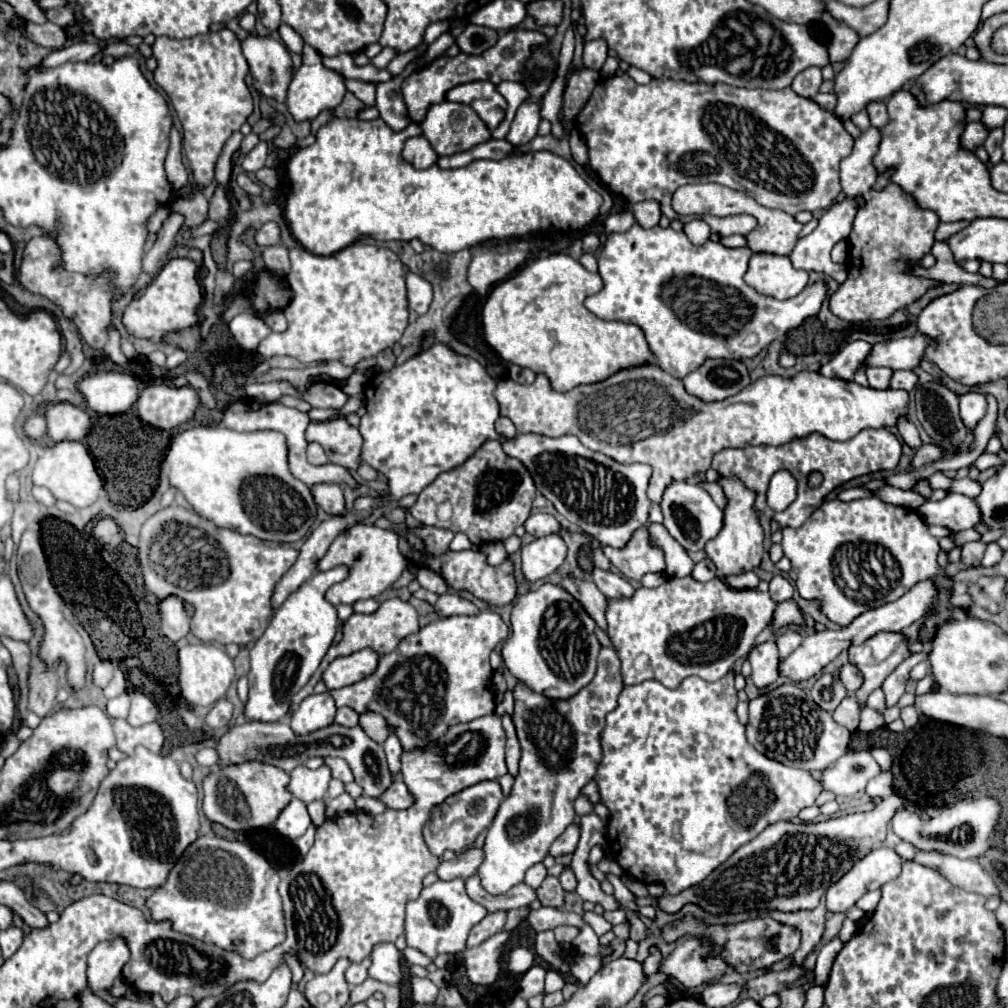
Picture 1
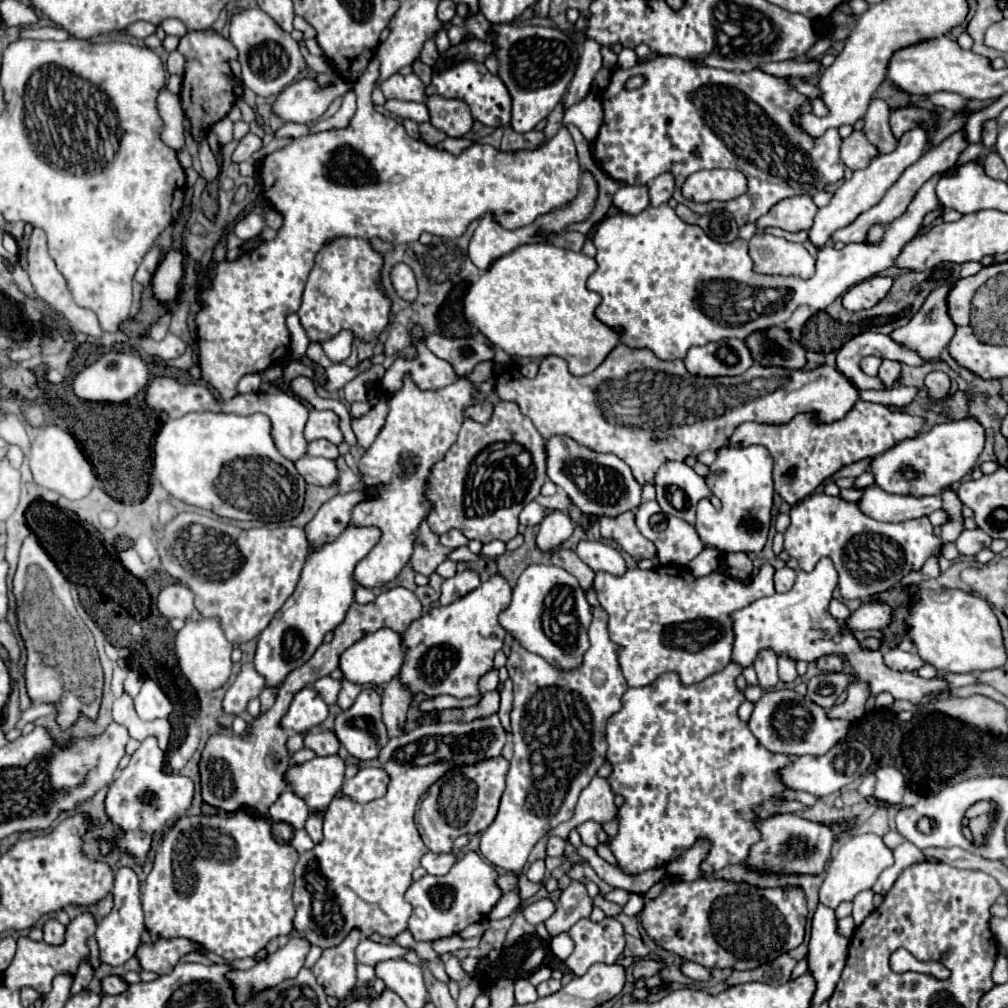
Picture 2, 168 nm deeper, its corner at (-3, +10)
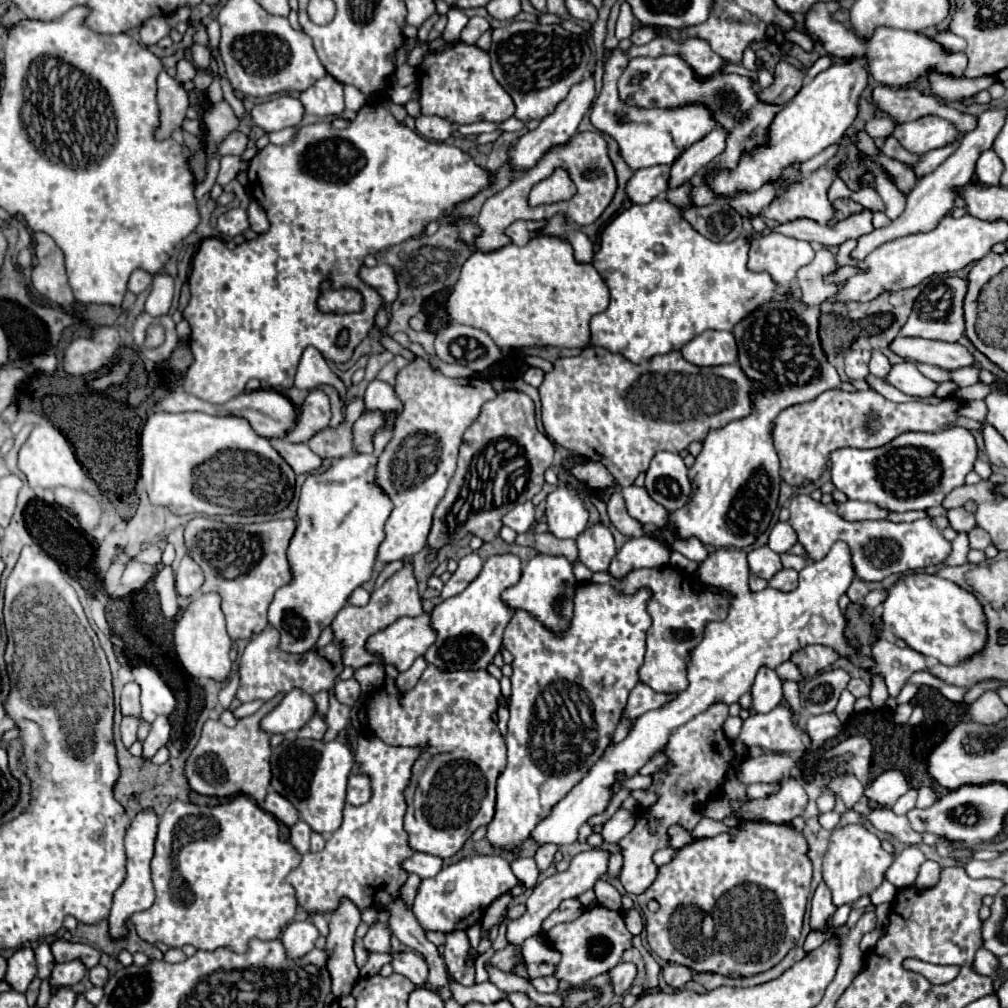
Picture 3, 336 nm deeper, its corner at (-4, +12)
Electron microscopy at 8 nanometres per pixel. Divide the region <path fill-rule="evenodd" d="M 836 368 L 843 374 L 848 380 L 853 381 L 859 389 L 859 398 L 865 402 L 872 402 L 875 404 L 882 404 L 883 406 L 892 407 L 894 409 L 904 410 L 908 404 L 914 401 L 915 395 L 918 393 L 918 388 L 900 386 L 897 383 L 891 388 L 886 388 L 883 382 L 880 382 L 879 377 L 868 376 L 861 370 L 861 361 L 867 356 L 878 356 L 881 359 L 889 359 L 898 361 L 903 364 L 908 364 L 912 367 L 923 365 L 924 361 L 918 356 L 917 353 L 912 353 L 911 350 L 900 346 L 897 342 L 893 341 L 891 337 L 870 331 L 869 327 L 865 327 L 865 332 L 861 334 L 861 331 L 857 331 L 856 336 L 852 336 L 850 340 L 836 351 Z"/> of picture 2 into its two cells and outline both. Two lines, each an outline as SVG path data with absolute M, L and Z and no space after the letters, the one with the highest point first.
M865 327L863 334L857 331L856 336L852 336L836 353L836 368L860 390L886 389L879 377L868 376L861 370L861 361L867 356L878 356L912 367L924 364L917 353L900 346L885 334L870 331L869 327Z
M897 383L891 388L882 390L860 390L859 398L865 402L882 404L883 406L892 407L894 409L904 410L908 404L914 401L918 388L900 386Z

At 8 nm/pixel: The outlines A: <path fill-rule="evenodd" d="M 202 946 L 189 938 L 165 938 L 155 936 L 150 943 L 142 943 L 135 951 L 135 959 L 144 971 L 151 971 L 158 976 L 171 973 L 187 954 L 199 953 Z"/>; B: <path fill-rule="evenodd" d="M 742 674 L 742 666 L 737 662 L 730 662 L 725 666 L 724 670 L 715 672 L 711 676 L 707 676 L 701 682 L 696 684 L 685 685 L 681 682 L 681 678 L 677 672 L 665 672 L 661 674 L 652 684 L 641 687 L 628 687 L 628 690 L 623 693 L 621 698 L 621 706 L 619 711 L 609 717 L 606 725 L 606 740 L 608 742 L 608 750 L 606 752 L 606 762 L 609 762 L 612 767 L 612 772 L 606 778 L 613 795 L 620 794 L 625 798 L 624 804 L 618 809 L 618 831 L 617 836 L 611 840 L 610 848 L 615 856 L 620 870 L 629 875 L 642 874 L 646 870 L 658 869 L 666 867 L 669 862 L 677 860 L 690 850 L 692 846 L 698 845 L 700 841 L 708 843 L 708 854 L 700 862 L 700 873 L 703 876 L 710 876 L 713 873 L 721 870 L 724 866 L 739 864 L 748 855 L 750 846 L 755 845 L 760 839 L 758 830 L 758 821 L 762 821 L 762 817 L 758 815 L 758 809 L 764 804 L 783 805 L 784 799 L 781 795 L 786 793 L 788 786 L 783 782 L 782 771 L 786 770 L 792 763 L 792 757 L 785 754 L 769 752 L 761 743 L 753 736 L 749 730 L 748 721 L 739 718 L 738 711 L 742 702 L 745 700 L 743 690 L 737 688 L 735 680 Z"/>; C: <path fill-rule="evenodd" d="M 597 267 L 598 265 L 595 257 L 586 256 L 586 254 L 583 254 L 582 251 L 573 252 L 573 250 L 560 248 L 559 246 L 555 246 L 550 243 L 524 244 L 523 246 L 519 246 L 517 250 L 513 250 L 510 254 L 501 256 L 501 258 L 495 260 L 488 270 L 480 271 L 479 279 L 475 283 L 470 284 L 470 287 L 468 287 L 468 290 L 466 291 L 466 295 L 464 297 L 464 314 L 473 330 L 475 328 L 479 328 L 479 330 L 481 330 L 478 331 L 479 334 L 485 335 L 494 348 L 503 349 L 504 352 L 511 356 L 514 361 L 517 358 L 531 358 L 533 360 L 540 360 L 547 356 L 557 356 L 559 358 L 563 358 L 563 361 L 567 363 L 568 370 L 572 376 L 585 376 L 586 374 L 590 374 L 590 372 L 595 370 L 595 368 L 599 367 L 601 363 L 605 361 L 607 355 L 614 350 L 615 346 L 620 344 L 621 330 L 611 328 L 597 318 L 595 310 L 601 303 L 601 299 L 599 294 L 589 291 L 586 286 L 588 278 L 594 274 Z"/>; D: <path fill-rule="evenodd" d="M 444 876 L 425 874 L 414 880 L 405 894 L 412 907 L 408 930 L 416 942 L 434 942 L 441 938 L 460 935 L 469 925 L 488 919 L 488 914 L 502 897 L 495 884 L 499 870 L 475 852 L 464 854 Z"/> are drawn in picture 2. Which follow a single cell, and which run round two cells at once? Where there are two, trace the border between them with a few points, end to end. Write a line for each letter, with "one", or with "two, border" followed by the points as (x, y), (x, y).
A: one
B: one
C: one
D: one

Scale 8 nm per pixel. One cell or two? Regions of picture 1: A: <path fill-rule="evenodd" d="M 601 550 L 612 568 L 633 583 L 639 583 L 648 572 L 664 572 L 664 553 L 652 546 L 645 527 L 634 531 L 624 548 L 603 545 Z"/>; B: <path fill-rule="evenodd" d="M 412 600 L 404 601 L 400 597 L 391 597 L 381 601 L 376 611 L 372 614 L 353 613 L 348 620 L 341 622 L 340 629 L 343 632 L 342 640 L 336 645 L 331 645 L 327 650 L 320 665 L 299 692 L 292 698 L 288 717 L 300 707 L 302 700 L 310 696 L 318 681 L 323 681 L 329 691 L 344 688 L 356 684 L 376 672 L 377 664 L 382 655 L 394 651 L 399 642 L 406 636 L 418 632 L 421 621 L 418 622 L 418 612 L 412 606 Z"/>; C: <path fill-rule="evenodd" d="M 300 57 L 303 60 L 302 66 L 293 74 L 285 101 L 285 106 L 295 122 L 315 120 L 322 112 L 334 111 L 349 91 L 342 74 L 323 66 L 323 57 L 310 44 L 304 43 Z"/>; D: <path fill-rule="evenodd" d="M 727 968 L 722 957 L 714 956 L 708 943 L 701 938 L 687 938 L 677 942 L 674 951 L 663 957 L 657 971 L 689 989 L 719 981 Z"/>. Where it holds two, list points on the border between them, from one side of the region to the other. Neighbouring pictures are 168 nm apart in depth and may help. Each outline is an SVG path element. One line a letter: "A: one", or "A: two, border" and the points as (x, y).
A: one
B: two, border (381, 655), (371, 647), (363, 647), (350, 654), (341, 655), (325, 669), (321, 680)
C: one
D: one

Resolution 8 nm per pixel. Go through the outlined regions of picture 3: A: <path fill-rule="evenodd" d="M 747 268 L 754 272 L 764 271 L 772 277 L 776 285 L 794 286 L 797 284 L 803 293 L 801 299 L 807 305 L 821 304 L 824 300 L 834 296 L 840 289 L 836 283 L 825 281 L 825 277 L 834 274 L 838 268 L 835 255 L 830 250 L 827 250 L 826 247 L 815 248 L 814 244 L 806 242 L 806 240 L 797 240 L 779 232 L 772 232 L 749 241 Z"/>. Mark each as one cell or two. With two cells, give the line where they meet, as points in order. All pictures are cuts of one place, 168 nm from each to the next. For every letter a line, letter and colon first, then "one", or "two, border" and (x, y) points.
A: two, border (816, 248), (813, 258), (796, 273), (796, 283)

